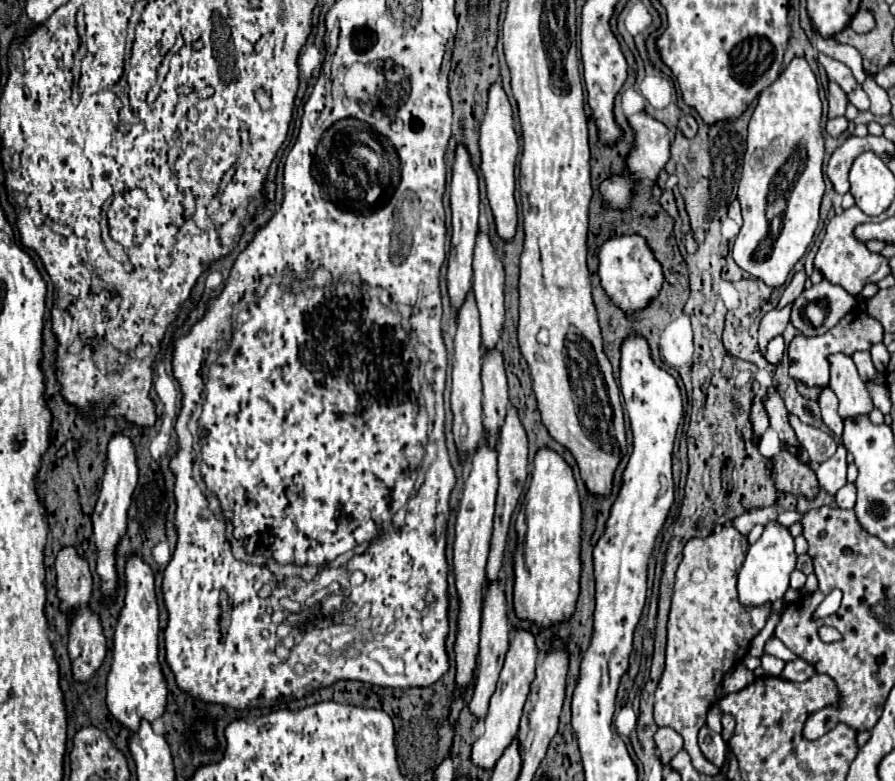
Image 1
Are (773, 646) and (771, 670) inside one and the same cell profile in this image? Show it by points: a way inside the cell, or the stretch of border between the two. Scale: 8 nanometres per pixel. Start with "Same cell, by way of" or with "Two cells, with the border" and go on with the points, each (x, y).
Two cells, with the border (765, 653), (775, 656), (776, 658), (785, 660), (785, 662)

